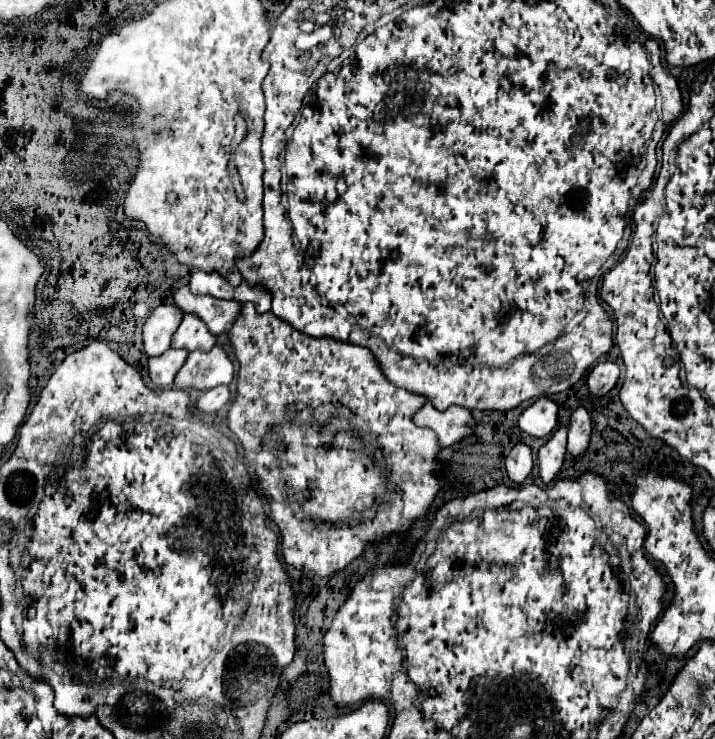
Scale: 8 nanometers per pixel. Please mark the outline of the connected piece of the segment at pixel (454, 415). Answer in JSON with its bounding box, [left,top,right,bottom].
[412,403,474,447]

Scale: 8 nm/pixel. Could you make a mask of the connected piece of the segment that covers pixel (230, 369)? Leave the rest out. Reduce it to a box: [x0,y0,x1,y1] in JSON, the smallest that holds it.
[174,345,234,389]

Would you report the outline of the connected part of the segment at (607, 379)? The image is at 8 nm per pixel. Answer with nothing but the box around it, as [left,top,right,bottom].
[586,361,620,397]

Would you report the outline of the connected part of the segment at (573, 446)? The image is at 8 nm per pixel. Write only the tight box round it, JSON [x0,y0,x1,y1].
[568,405,590,457]

